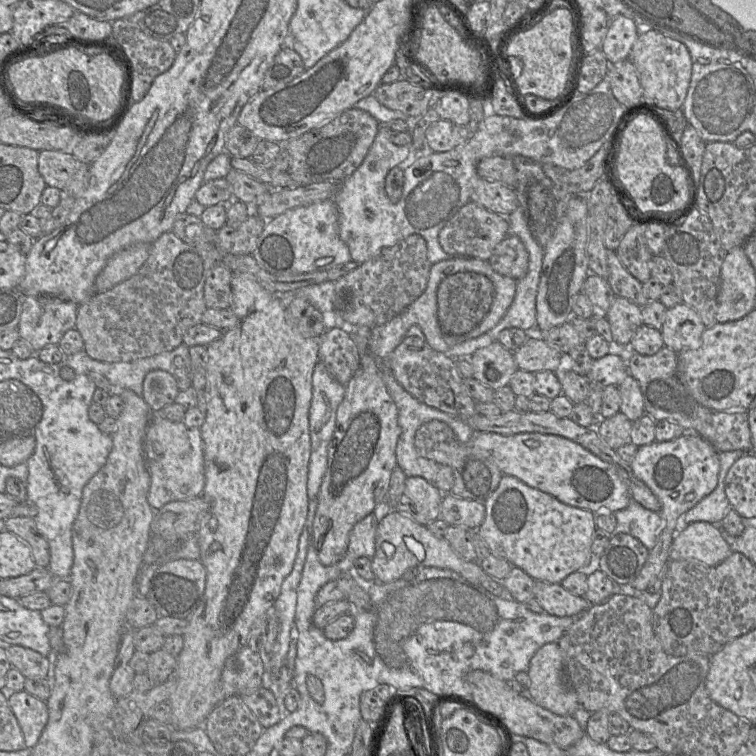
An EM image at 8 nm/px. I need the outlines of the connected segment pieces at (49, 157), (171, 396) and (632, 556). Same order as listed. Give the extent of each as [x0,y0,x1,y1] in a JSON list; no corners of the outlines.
[[38,150,77,189],[143,370,179,412],[600,534,649,585]]

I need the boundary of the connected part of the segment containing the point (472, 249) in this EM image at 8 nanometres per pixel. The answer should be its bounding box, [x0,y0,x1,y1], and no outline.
[438,202,508,261]

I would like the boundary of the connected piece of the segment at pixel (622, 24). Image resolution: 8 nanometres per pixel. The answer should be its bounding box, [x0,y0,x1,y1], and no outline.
[601,16,639,63]

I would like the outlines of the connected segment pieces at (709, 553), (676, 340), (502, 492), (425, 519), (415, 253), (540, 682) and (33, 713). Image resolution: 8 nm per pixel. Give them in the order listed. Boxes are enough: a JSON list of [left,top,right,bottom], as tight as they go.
[[670,522,732,566],[661,303,706,353],[478,475,596,583],[394,477,447,526],[333,234,431,328],[527,642,579,716],[7,691,48,749]]

